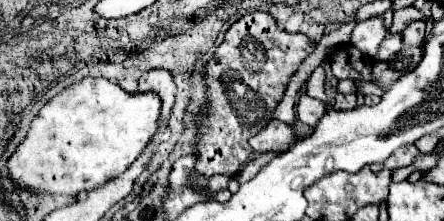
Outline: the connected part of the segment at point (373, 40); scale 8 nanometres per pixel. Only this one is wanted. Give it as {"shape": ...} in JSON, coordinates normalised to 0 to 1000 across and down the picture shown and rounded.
{"shape":[[[842,77],[842,86],[829,86],[829,95],[815,95],[797,122],[793,140],[793,167],[788,167],[788,195],[815,231],[815,249],[842,267],[847,258],[847,231],[860,195],[860,176],[869,167],[869,122],[860,113],[860,86],[856,77]]]}

